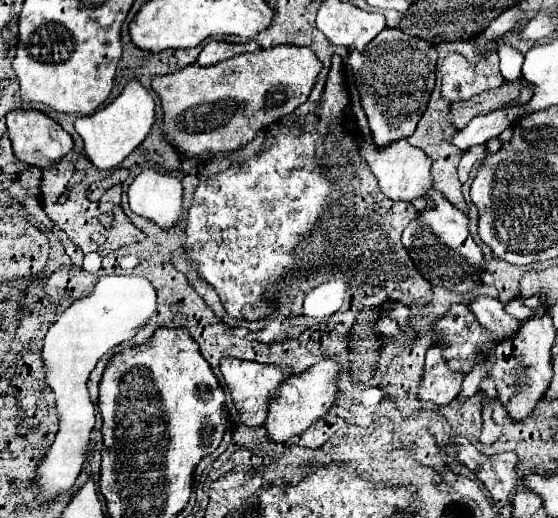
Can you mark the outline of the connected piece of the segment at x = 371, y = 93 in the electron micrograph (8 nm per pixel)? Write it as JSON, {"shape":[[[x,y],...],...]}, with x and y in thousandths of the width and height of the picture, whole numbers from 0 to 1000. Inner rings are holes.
{"shape":[[[692,52],[674,75],[656,87],[649,102],[631,98],[624,122],[634,137],[638,168],[645,176],[649,207],[659,222],[670,276],[688,284],[720,264],[735,264],[756,218],[763,214],[771,180],[778,172],[778,91],[749,71],[728,68],[717,56]]]}

